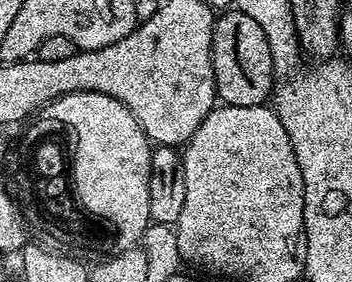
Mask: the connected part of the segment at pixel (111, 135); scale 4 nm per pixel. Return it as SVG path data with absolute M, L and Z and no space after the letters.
M72 92L50 103L50 114L70 122L78 130L78 178L75 184L86 198L90 210L114 218L122 226L122 238L135 247L142 241L150 221L148 208L148 176L152 143L140 128L136 116L100 92Z

